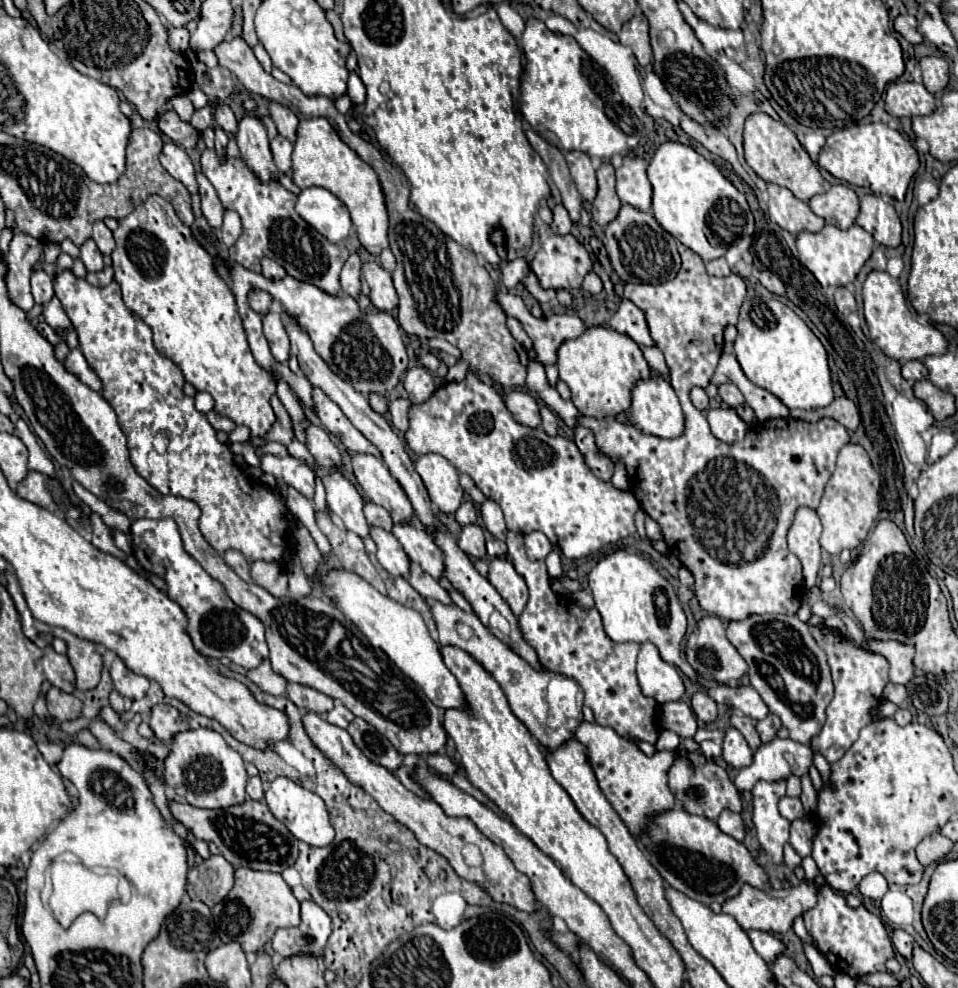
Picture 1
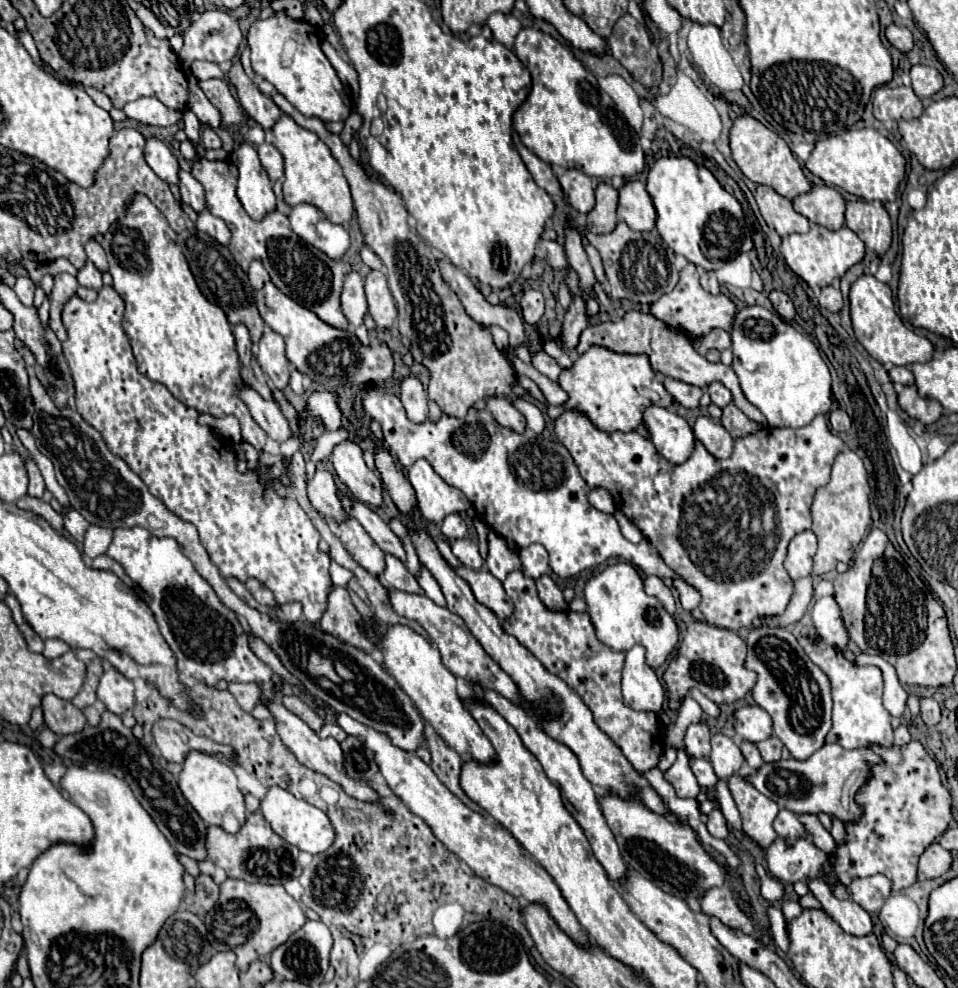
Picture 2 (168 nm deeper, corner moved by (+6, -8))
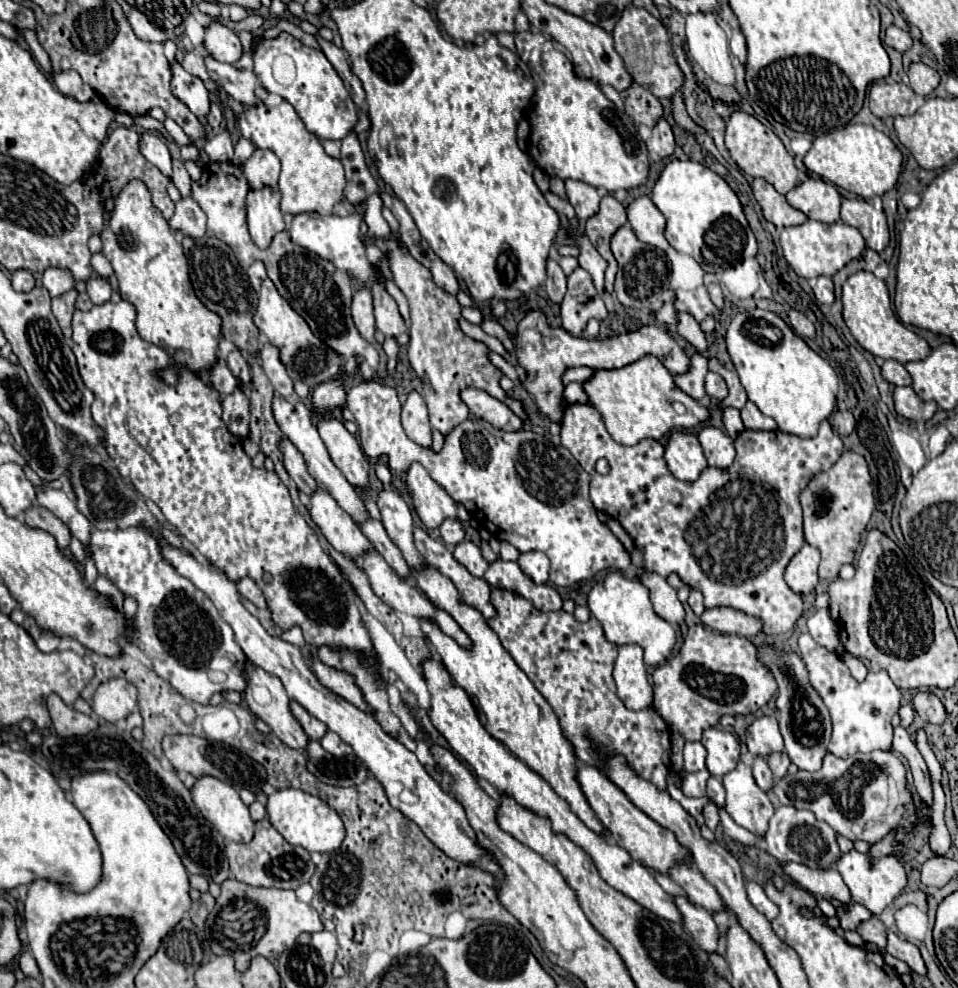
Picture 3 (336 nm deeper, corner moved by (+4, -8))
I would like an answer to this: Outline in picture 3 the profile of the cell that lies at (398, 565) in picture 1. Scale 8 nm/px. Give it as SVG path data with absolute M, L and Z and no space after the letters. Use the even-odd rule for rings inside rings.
M324 490L312 492L306 508L308 508L314 524L324 534L324 538L344 556L358 558L364 552L372 550L372 544L360 532L360 528L350 518L350 514L344 512L328 492L324 492Z

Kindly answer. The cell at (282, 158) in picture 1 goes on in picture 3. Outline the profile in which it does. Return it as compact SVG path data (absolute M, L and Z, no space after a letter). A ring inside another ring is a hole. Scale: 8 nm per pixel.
M254 150L254 154L242 164L242 172L248 178L250 188L276 188L280 160L270 150Z

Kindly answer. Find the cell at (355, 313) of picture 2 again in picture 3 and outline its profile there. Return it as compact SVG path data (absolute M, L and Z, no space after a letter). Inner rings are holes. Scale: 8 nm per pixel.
M358 288L354 292L354 300L352 300L352 318L354 324L360 332L360 336L368 342L374 342L374 312L372 312L372 294L370 288Z

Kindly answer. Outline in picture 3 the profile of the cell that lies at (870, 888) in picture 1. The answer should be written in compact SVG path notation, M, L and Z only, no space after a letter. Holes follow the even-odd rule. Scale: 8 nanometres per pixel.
M850 850L848 854L842 854L842 858L836 864L836 870L842 874L846 886L852 892L852 900L866 906L874 916L882 914L886 906L892 904L892 900L904 890L906 886L906 872L900 860L894 856L884 856L882 860L870 860L866 854L860 854L856 850Z

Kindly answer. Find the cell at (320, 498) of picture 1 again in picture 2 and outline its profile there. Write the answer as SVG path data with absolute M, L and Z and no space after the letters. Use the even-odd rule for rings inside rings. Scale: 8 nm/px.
M340 428L336 431L326 431L317 439L317 445L313 454L310 457L310 462L306 462L306 476L312 476L312 472L316 470L314 464L318 461L328 458L336 444L349 437L348 432Z

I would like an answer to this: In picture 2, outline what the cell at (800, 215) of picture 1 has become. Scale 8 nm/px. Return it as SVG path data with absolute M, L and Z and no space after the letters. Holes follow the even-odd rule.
M758 186L754 198L758 202L760 214L766 220L766 224L772 230L776 230L780 236L788 236L792 232L804 234L804 232L810 230L808 218L798 214L792 208L792 202L786 200L784 196L780 196L780 194L776 194L772 188Z

